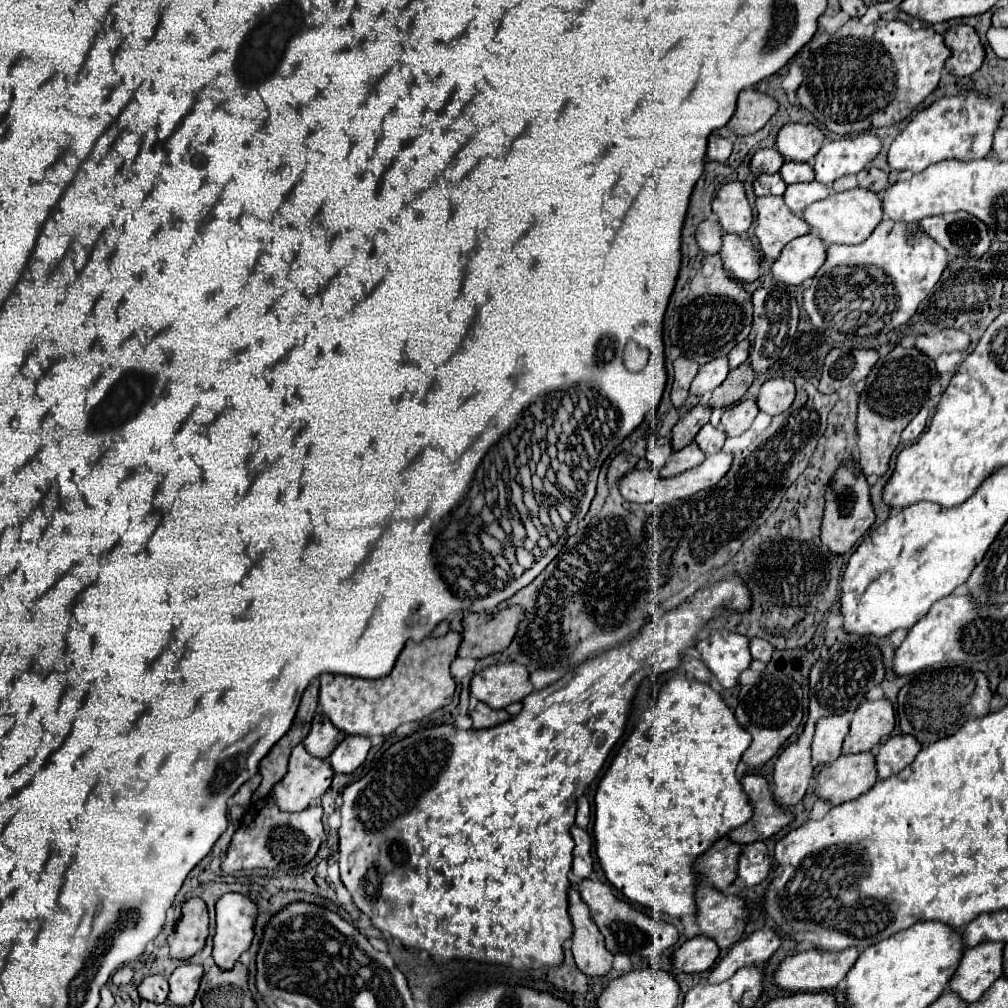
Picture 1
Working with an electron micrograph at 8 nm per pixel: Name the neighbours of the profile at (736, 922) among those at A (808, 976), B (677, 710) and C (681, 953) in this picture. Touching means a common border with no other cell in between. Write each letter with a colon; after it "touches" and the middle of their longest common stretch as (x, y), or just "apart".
A: apart
B: touches (694, 899)
C: touches (712, 939)

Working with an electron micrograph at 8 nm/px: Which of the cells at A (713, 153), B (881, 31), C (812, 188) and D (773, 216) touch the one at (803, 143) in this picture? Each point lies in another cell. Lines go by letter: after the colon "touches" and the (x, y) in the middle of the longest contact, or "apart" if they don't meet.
A: apart
B: touches (819, 125)
C: apart
D: apart

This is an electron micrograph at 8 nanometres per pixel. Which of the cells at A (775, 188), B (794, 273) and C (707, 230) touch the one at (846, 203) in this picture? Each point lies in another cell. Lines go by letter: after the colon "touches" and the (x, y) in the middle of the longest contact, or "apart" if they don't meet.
A: apart
B: touches (819, 237)
C: apart

